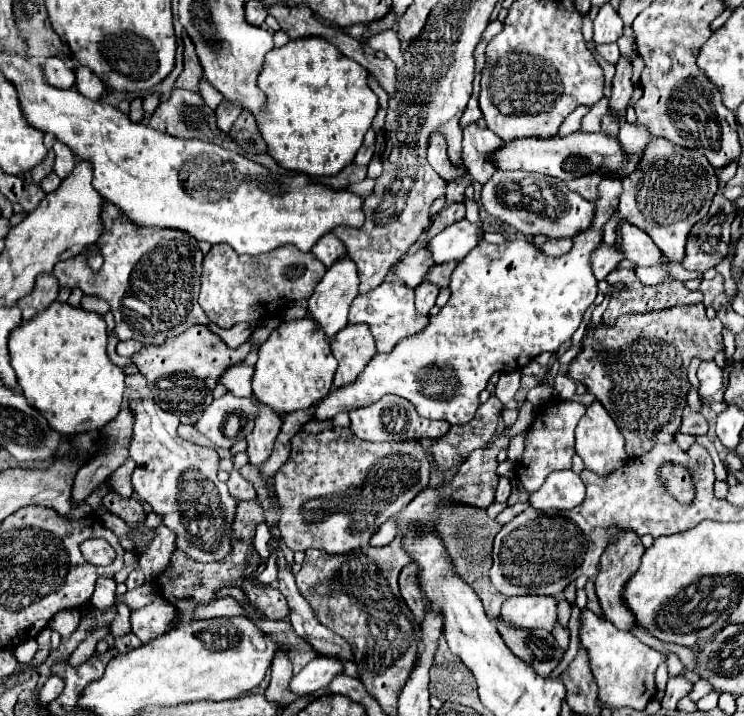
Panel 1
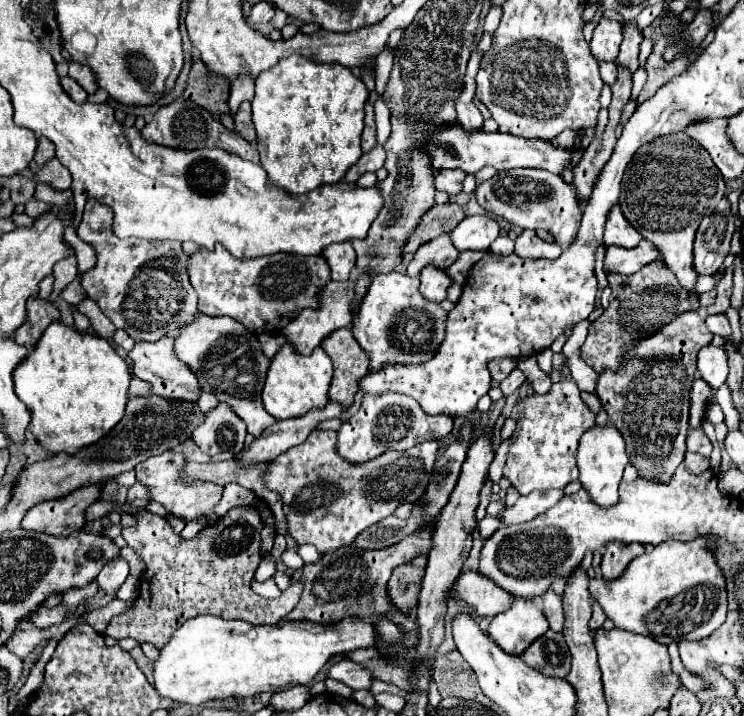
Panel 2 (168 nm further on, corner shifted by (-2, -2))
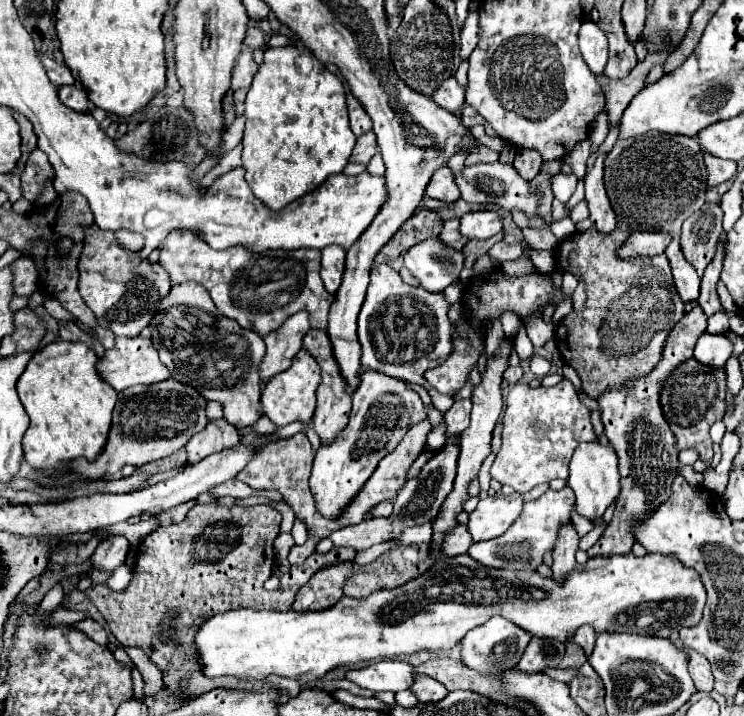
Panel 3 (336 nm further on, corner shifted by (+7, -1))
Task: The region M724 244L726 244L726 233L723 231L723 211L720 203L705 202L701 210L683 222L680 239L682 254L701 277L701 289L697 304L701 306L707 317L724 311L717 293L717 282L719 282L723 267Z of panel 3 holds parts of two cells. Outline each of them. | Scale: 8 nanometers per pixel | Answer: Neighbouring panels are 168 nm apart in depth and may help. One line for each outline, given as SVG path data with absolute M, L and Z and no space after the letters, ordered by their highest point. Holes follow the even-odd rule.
M705 202L701 210L683 222L680 245L684 258L702 277L711 265L723 231L720 203Z
M722 231L717 253L714 255L711 265L706 268L701 277L701 289L697 304L701 306L707 317L716 315L717 312L724 311L724 307L720 303L720 297L718 297L717 293L717 282L719 282L723 267L724 244L726 244L726 233Z

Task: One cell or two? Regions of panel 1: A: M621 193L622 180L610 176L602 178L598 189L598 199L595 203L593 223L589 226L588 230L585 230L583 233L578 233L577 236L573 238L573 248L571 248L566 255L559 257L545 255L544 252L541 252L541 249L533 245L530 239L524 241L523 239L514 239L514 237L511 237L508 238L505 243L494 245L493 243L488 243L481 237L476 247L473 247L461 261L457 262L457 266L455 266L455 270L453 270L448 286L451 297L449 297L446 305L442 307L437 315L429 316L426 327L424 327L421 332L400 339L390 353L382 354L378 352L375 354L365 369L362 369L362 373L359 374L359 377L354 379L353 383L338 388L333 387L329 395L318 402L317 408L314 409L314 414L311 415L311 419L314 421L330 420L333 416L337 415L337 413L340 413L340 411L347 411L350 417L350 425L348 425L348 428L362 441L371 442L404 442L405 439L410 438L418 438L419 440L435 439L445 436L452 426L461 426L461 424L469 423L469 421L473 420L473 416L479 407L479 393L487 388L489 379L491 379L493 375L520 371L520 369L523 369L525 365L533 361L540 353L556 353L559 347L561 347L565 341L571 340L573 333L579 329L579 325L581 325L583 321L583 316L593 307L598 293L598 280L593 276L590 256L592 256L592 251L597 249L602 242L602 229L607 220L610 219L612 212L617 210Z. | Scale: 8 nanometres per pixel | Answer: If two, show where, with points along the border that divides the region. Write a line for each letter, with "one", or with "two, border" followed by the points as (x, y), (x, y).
A: two, border (347, 411), (392, 393), (406, 398), (422, 416), (443, 420), (452, 425)

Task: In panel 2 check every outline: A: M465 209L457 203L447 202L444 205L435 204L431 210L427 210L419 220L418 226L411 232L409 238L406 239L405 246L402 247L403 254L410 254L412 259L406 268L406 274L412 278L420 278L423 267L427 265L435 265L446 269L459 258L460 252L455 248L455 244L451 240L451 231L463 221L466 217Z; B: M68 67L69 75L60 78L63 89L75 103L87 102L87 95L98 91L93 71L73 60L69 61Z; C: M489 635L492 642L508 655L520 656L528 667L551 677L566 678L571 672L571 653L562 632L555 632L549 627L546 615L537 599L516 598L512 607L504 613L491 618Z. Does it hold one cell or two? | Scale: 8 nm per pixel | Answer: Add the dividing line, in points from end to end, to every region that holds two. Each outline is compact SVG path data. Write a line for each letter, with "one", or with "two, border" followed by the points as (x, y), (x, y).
A: two, border (450, 234), (444, 233), (432, 238), (411, 255)
B: two, border (67, 76), (78, 84), (88, 93)
C: two, border (549, 627), (534, 641), (520, 656)

